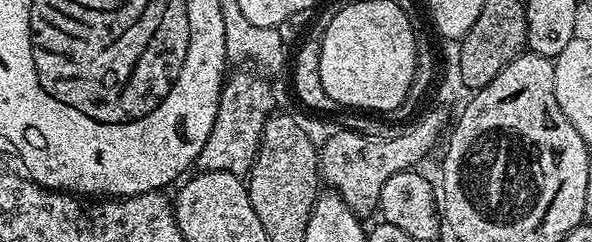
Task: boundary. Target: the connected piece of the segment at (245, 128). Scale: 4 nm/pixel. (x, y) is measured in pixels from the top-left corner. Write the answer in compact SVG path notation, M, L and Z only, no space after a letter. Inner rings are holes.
M236 72L233 76L231 73L220 92L218 114L210 138L206 138L206 146L202 146L195 167L202 172L229 172L243 177L258 154L262 130L273 112L272 88L262 77L252 72Z

